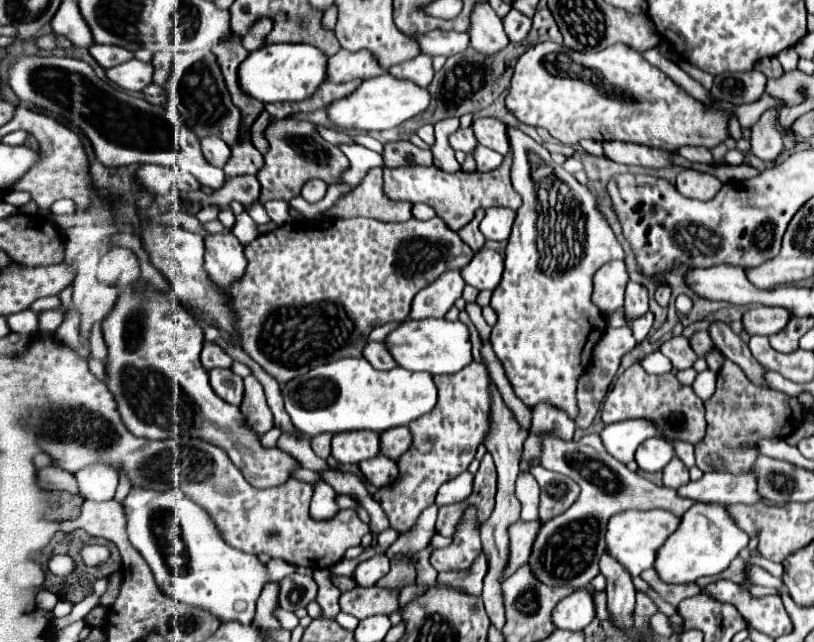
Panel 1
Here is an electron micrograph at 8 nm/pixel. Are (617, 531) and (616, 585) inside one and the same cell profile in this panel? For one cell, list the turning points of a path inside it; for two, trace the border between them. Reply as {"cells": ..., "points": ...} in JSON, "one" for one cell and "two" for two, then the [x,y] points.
{"cells":"two","points":[[607,550],[619,563],[622,563],[627,568],[632,577]]}

